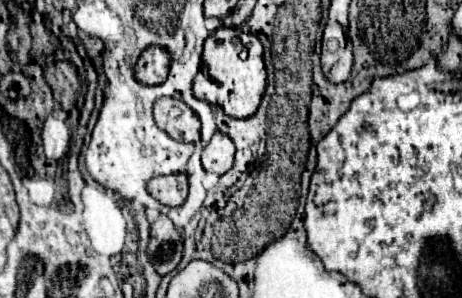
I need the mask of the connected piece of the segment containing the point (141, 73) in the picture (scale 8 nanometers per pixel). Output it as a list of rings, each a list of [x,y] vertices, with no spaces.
[[[152,46],[140,54],[134,66],[134,76],[140,84],[146,84],[146,86],[162,84],[168,76],[168,64],[170,64],[168,52],[164,52],[164,48]]]

